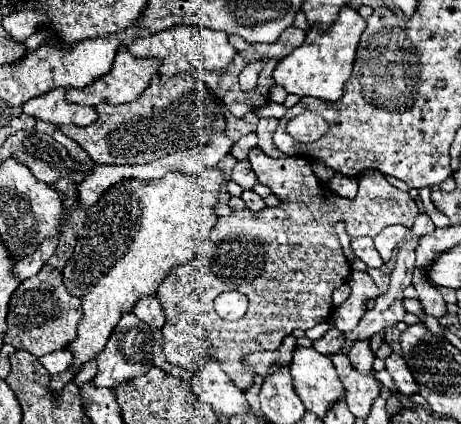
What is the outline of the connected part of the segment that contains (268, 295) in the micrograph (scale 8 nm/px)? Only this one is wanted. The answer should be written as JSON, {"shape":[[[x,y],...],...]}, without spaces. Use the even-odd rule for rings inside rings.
{"shape":[[[254,147],[248,159],[258,181],[268,185],[272,193],[282,199],[282,205],[258,213],[244,209],[220,217],[210,237],[198,243],[194,259],[182,267],[174,267],[156,291],[166,313],[162,333],[168,359],[196,373],[208,355],[208,347],[214,347],[210,355],[222,363],[238,389],[252,385],[254,375],[242,367],[244,355],[276,349],[294,329],[306,331],[318,325],[320,319],[328,319],[332,291],[344,285],[352,271],[334,231],[338,221],[346,221],[350,238],[375,238],[390,225],[412,229],[414,219],[420,213],[416,201],[406,191],[390,185],[375,169],[358,177],[358,192],[354,199],[344,199],[328,187],[322,189],[308,159],[270,159],[260,147]],[[224,291],[240,291],[248,297],[250,305],[240,321],[232,323],[216,315],[212,303],[216,295]]]}

